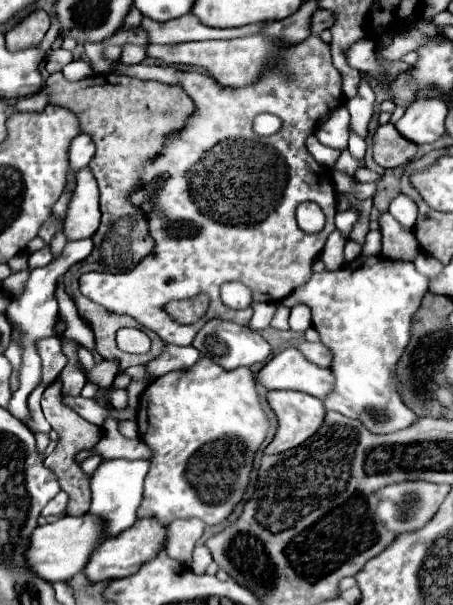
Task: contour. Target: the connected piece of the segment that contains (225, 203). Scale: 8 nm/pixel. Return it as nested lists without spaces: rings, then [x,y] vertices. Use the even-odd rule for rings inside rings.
[[[308,36],[304,42],[294,44],[286,50],[274,52],[274,64],[254,80],[250,86],[228,88],[218,86],[208,74],[200,72],[182,72],[172,66],[148,66],[134,64],[126,66],[116,62],[116,74],[140,78],[140,80],[158,80],[164,84],[180,84],[196,102],[196,116],[190,118],[188,126],[172,136],[158,158],[144,166],[142,184],[134,190],[132,202],[144,210],[150,222],[150,234],[156,240],[156,248],[146,256],[134,270],[128,274],[100,274],[88,272],[80,276],[80,292],[94,300],[96,304],[106,306],[112,312],[128,314],[136,318],[142,326],[152,328],[166,344],[190,346],[198,330],[212,318],[230,320],[240,326],[248,326],[252,318],[252,308],[232,310],[220,300],[220,286],[230,280],[244,282],[256,302],[280,302],[290,296],[298,286],[308,282],[310,264],[316,254],[322,252],[326,238],[334,232],[334,218],[328,218],[336,208],[336,192],[332,188],[332,172],[326,166],[320,166],[306,150],[306,138],[312,134],[320,116],[336,110],[342,100],[342,78],[332,66],[330,46],[324,44],[318,36]],[[270,112],[284,120],[278,134],[262,138],[252,130],[252,122],[258,114]],[[300,202],[316,202],[326,214],[326,226],[322,232],[308,234],[296,224],[296,208]],[[198,294],[208,294],[210,306],[202,320],[184,326],[174,322],[162,306],[170,300],[188,300]]]

